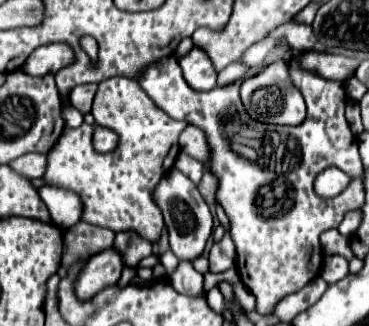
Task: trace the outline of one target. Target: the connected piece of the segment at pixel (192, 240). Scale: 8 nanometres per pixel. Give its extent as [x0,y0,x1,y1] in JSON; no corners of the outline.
[154,167,212,261]

